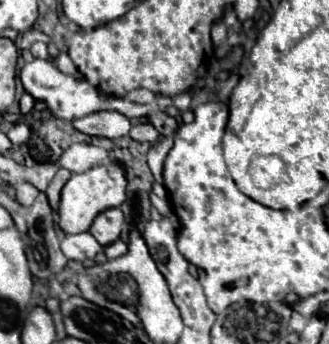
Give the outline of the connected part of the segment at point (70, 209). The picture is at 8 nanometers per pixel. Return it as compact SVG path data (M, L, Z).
M100 164L96 168L90 168L84 174L72 174L70 180L64 184L58 204L58 226L66 234L80 234L86 232L92 224L92 220L110 208L118 208L126 200L126 176L124 168L118 164Z

